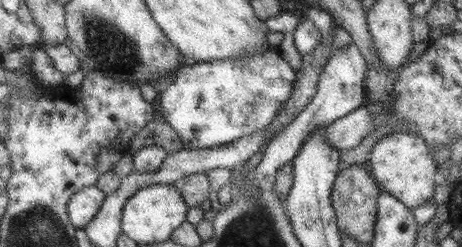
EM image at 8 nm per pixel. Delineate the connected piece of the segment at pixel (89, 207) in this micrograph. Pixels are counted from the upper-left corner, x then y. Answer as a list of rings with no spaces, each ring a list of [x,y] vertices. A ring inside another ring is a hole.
[[[95,185],[87,186],[70,196],[66,209],[69,222],[76,228],[83,228],[98,211],[105,195]]]

